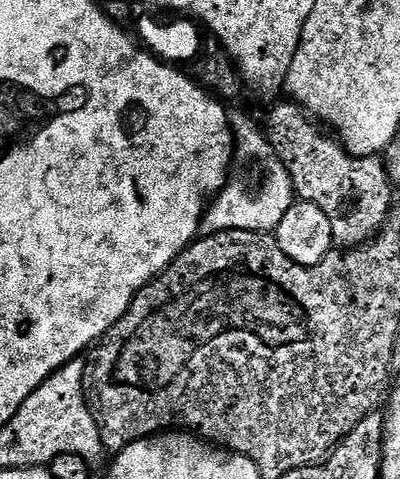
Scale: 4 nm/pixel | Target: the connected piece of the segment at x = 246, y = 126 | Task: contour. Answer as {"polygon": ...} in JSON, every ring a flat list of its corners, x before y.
{"polygon":[[237,117,231,122,231,132,235,141,235,154,240,159,254,159,262,167,264,179,253,194,233,183,227,184,207,206,206,213,202,218,201,232,205,235,214,235,216,232,244,231,264,232,266,234,275,232,284,214,288,213,296,201,292,179,284,163,276,156,261,126,248,118]]}

